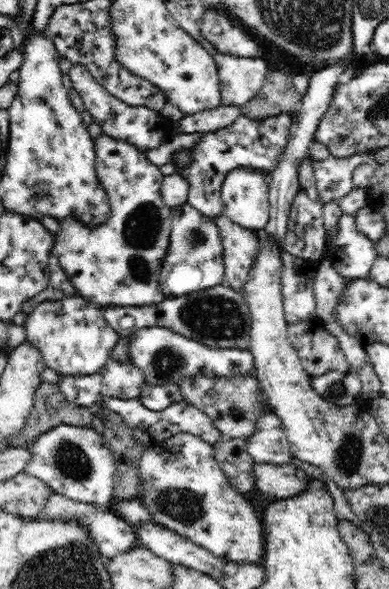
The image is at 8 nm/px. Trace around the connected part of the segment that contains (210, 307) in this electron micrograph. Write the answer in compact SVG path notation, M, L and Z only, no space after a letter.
M219 285L205 290L198 290L180 297L167 297L151 306L115 306L102 308L107 324L114 328L121 337L129 337L139 328L163 326L173 332L201 342L211 349L237 348L250 350L251 314L240 292L231 287Z

